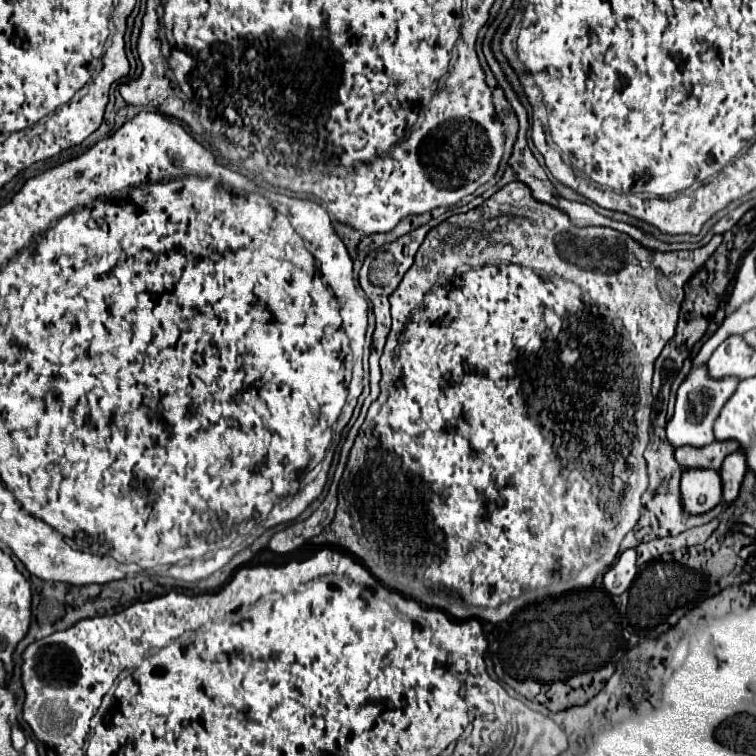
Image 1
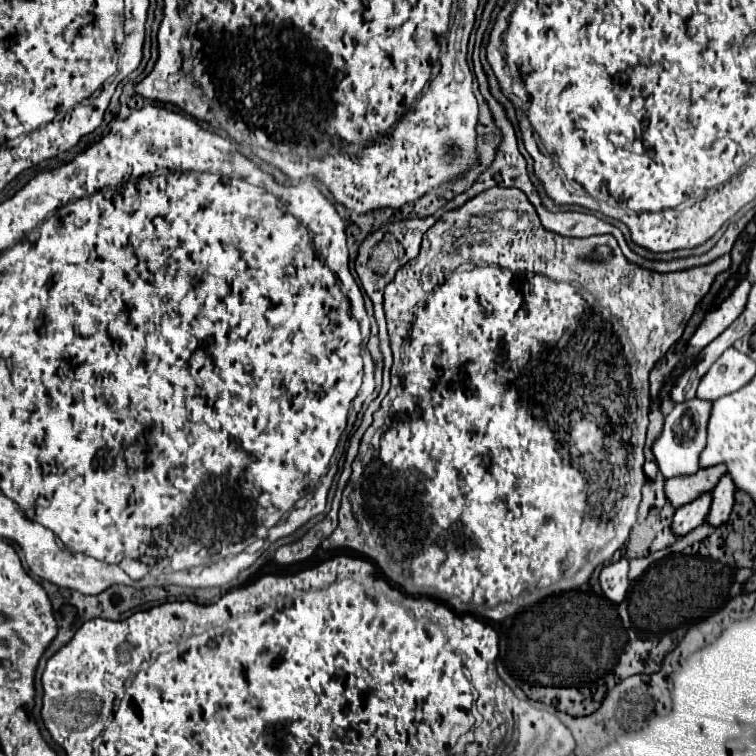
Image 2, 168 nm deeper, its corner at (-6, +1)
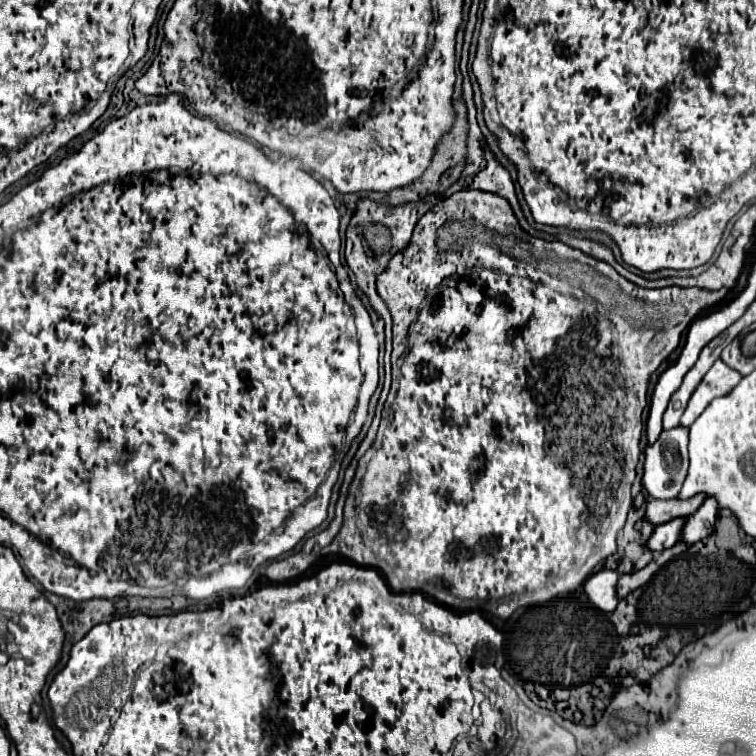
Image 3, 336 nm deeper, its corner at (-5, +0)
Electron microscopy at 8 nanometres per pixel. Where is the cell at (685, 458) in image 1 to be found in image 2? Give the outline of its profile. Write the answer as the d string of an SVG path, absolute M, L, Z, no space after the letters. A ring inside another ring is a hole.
M717 464L711 468L699 468L691 476L673 476L671 480L665 480L665 494L675 508L683 506L695 500L699 494L713 490L725 472L727 470L723 464Z

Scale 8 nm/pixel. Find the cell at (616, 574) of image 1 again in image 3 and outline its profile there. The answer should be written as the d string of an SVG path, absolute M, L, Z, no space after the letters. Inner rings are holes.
M602 569L594 575L590 575L584 583L584 593L586 593L590 605L594 605L596 609L600 609L604 613L612 613L618 605L618 597L616 597L618 577L620 575L612 569Z

